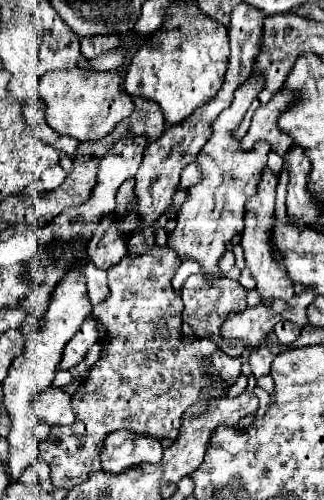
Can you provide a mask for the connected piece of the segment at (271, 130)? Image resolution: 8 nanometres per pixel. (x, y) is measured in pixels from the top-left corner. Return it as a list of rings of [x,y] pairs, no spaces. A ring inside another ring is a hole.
[[[283,88],[273,96],[273,100],[269,100],[269,104],[265,104],[265,108],[257,108],[249,132],[241,140],[243,148],[249,150],[257,140],[267,140],[277,154],[285,154],[293,146],[293,138],[277,128],[277,116],[281,116],[289,104],[293,104],[293,92],[285,92]]]

